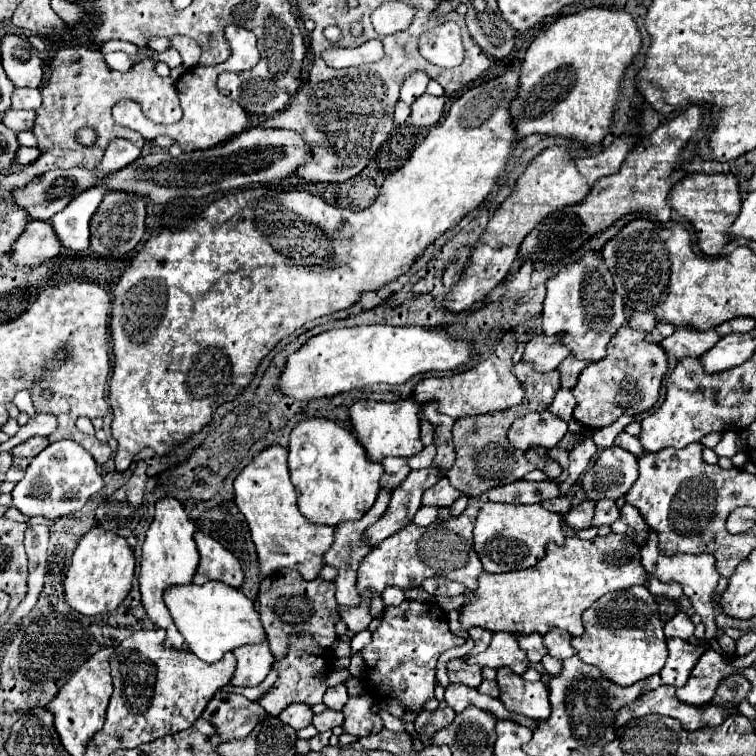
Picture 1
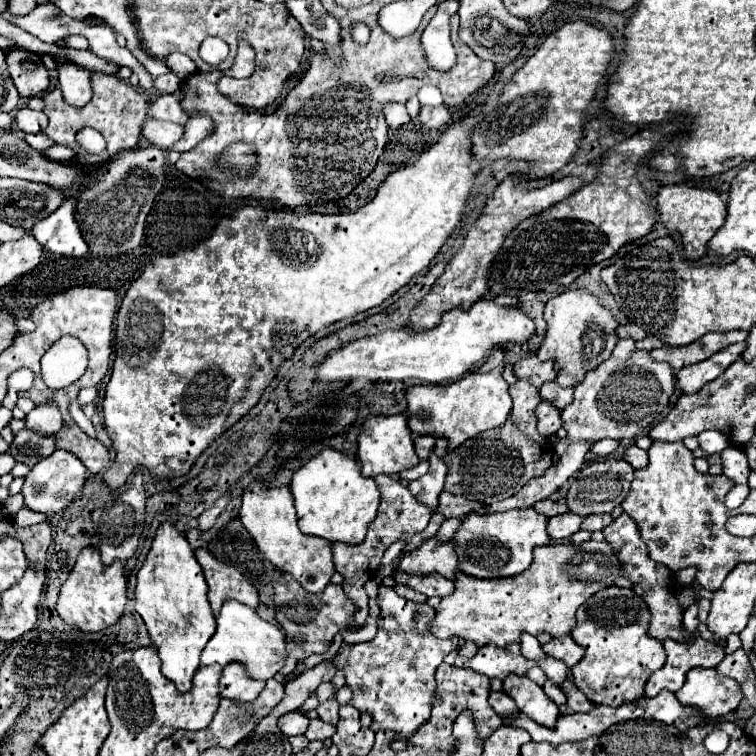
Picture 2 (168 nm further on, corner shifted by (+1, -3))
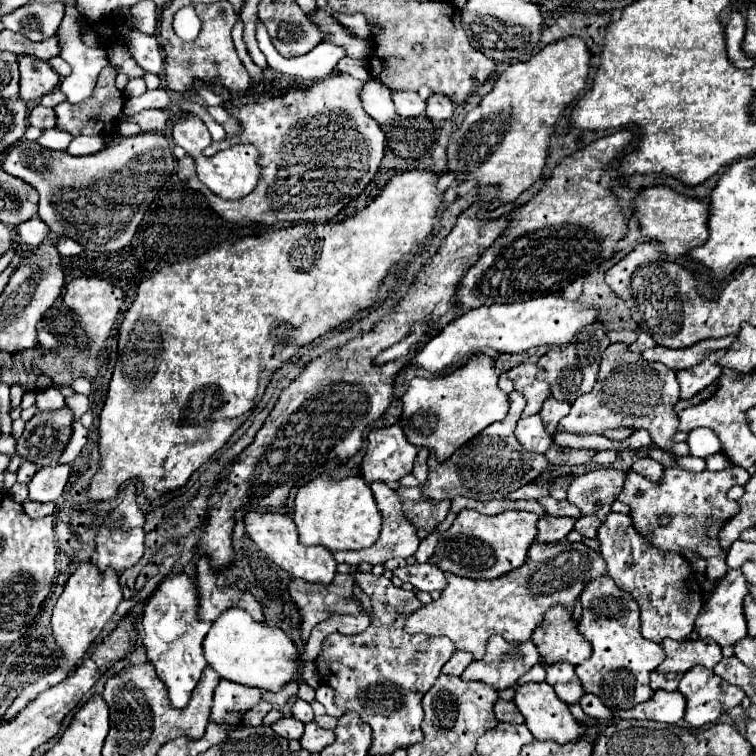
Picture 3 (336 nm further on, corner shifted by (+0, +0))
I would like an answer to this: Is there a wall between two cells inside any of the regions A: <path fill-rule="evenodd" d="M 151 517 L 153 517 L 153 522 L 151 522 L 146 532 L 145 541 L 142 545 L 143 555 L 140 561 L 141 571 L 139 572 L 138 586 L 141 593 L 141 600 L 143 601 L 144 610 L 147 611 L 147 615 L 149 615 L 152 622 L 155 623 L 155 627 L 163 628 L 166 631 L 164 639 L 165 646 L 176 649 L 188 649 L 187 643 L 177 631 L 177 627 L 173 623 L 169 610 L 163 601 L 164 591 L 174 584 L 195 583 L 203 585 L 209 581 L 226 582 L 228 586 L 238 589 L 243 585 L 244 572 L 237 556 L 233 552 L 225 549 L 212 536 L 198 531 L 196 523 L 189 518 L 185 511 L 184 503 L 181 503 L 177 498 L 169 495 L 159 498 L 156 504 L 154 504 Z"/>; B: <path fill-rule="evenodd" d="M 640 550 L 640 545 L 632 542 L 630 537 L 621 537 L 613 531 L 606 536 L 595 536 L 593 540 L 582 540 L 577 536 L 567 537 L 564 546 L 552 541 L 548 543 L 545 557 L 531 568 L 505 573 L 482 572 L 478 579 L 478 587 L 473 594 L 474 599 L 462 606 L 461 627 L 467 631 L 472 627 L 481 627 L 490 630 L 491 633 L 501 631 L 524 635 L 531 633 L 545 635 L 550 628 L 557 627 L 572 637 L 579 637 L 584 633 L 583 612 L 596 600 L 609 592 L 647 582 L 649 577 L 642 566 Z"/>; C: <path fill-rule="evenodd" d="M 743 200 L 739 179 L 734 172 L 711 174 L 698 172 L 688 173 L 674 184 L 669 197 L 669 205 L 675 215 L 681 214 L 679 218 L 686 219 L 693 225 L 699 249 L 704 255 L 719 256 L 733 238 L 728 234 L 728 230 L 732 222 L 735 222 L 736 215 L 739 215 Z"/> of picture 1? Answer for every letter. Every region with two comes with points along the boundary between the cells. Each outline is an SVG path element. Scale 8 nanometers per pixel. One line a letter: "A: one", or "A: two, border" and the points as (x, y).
A: two, border (197, 530), (193, 534), (193, 541), (199, 558), (196, 570), (191, 578), (192, 582)
B: one
C: one

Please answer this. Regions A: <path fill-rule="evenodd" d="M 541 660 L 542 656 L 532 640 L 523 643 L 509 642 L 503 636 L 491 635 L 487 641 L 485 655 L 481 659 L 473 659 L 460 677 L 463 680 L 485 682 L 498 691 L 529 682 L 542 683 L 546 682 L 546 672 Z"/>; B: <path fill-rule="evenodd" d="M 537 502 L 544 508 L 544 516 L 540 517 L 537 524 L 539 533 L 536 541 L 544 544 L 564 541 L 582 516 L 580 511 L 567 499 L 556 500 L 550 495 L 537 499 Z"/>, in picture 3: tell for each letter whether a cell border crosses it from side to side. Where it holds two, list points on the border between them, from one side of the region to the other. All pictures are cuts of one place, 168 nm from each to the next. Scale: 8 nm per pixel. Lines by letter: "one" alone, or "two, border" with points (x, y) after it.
A: two, border (540, 662), (533, 665), (517, 681), (518, 684)
B: two, border (544, 513), (555, 516), (571, 516), (576, 519)

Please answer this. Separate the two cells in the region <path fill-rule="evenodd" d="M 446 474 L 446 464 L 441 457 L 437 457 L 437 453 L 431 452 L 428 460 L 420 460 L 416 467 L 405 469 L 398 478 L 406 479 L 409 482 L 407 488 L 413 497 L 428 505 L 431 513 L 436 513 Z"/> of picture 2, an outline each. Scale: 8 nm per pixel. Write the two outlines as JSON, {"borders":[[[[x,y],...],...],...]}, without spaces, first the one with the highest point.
{"borders":[[[[437,453],[429,455],[429,469],[424,476],[408,483],[407,488],[417,501],[428,505],[431,513],[437,512],[439,496],[443,492],[447,474],[446,464]]],[[[420,460],[416,467],[412,467],[412,469],[405,469],[399,473],[398,478],[406,479],[407,482],[414,481],[419,479],[419,477],[424,476],[429,469],[429,461],[427,460]]]]}

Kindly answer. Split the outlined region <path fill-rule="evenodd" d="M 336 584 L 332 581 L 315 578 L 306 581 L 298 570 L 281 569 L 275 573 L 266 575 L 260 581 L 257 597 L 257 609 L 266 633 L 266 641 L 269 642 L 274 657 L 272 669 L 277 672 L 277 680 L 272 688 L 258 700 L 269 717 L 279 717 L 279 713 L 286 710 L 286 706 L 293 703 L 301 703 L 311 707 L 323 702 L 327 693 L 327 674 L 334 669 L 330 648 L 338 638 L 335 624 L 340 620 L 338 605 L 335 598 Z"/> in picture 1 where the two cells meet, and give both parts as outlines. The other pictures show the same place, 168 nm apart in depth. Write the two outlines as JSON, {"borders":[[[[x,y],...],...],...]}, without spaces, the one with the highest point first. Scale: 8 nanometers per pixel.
{"borders":[[[[281,569],[260,581],[257,609],[274,659],[281,659],[287,653],[288,637],[292,633],[308,633],[316,645],[323,649],[331,648],[338,638],[335,624],[340,620],[335,592],[333,581],[319,577],[306,581],[298,570],[292,569]]],[[[292,633],[288,637],[287,653],[281,659],[274,659],[272,669],[277,672],[277,680],[272,688],[258,700],[269,717],[279,717],[279,713],[286,710],[286,706],[301,703],[311,707],[323,702],[327,693],[327,674],[334,669],[330,649],[323,649],[316,645],[312,635],[308,633]]]]}

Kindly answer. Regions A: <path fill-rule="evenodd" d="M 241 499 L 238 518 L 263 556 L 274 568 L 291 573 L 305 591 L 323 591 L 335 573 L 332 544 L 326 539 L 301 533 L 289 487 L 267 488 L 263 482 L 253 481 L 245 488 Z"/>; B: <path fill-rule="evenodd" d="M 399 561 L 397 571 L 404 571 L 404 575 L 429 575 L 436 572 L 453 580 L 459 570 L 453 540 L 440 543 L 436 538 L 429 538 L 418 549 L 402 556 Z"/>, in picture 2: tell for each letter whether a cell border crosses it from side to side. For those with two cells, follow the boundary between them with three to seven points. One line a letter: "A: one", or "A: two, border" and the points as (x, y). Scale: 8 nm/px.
A: one
B: one

